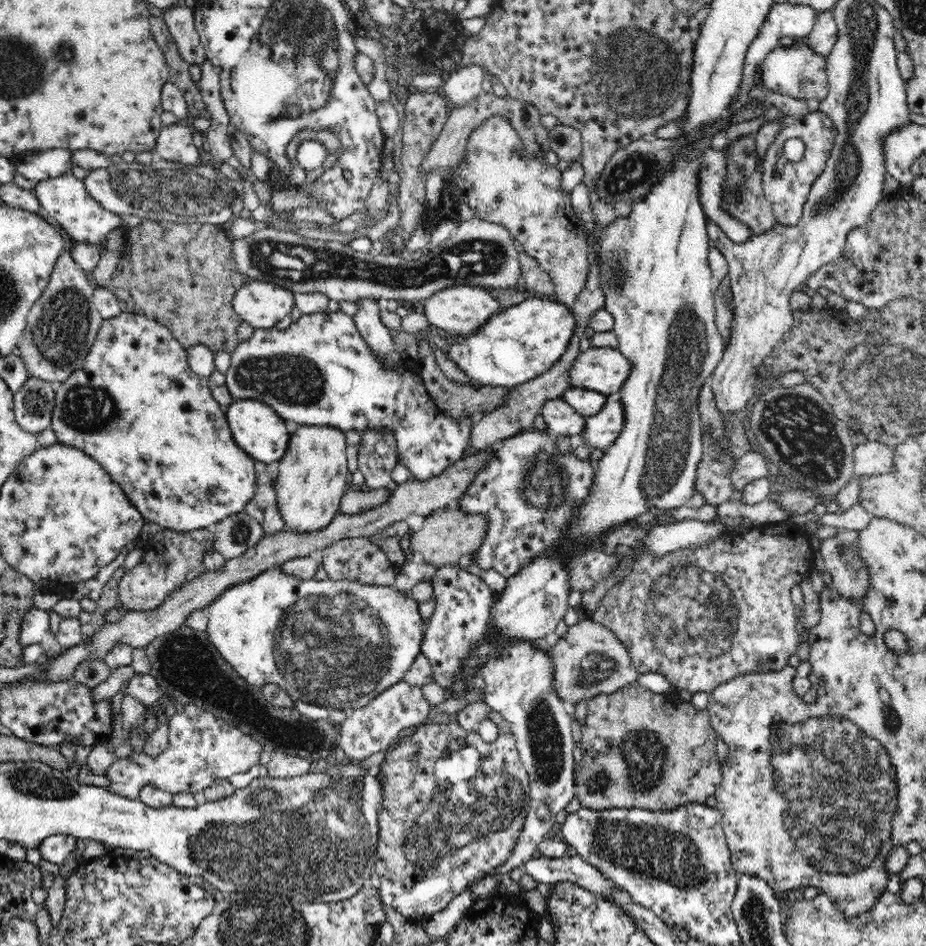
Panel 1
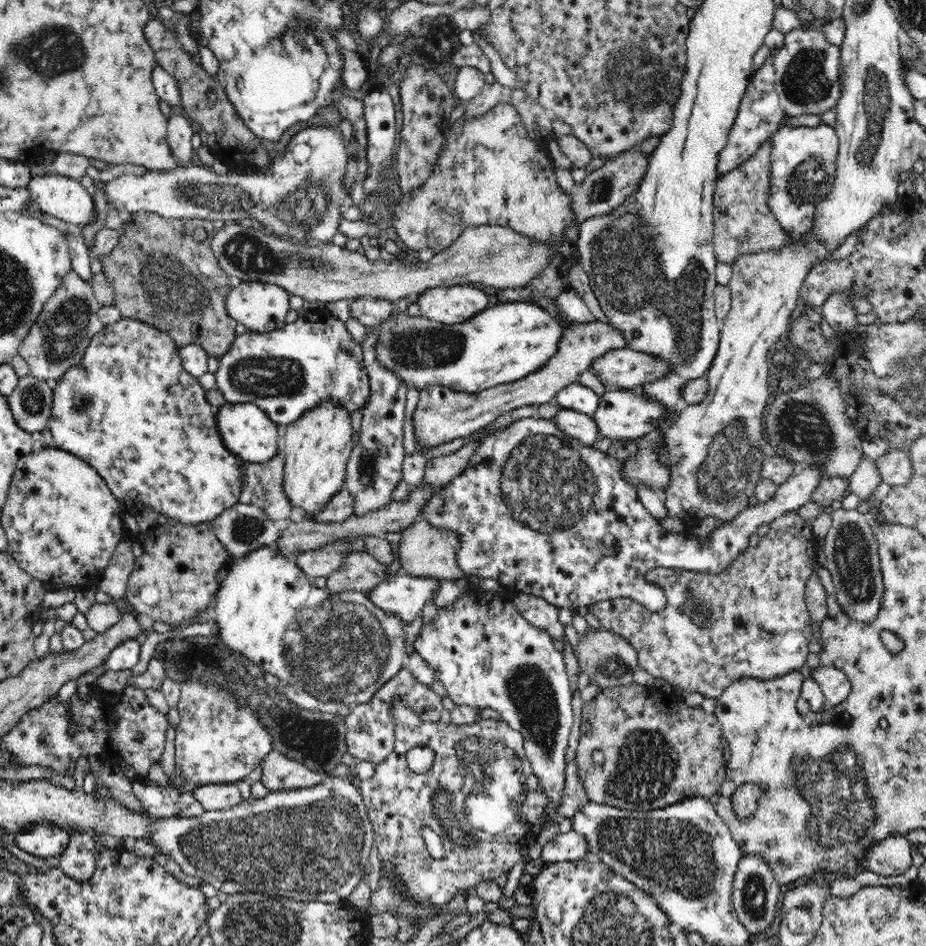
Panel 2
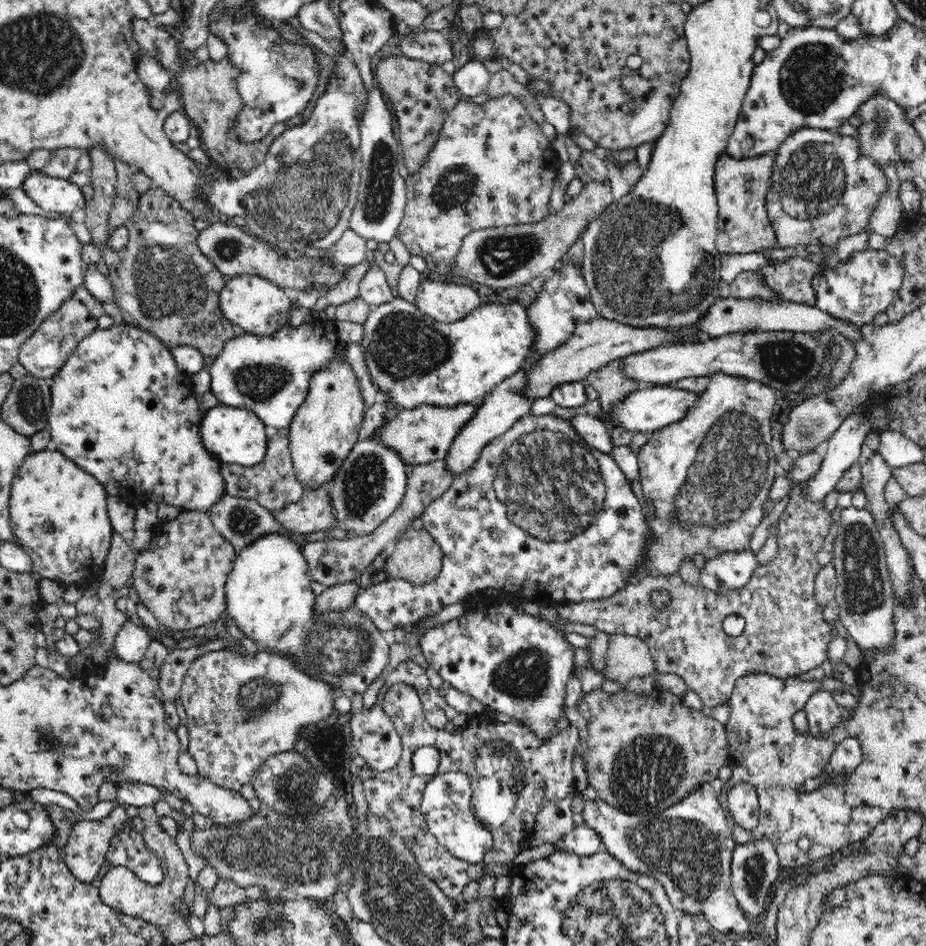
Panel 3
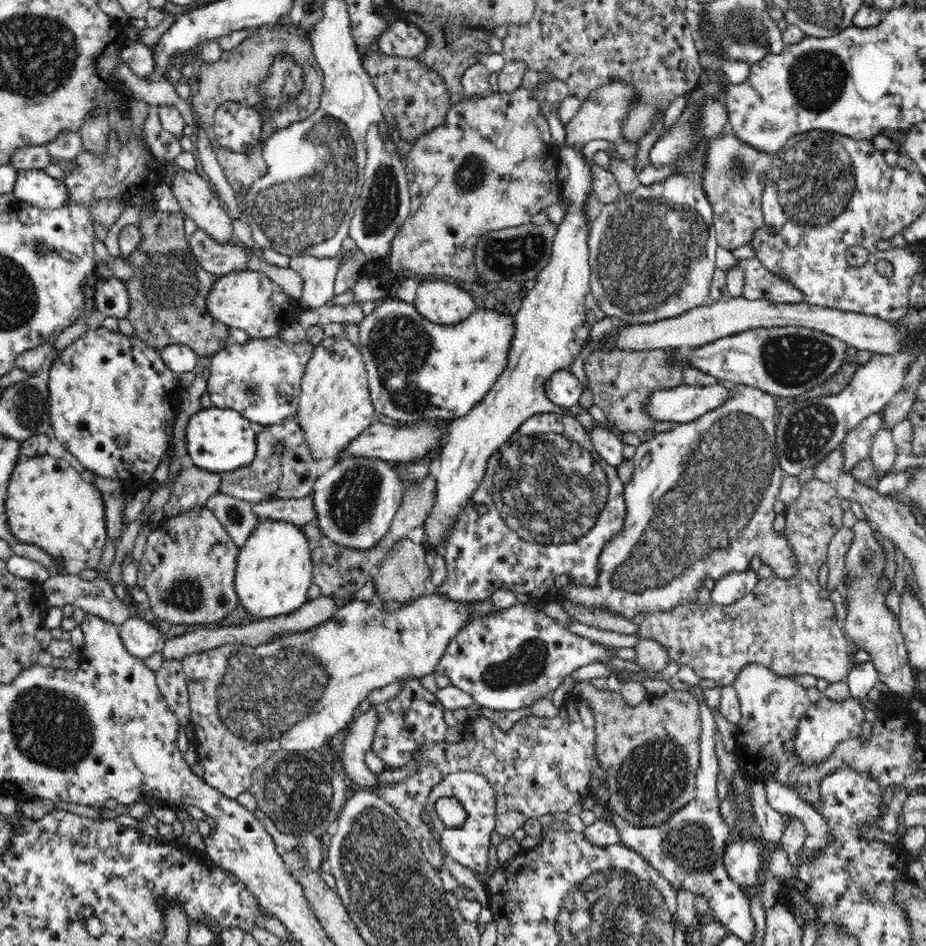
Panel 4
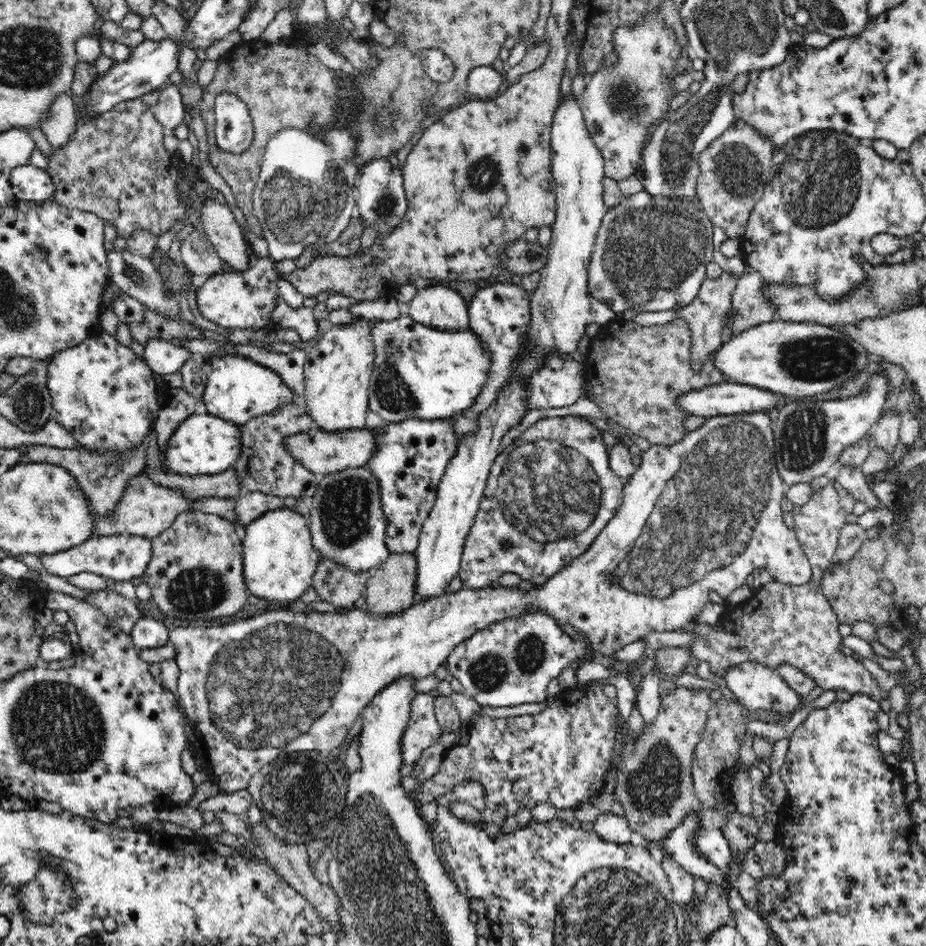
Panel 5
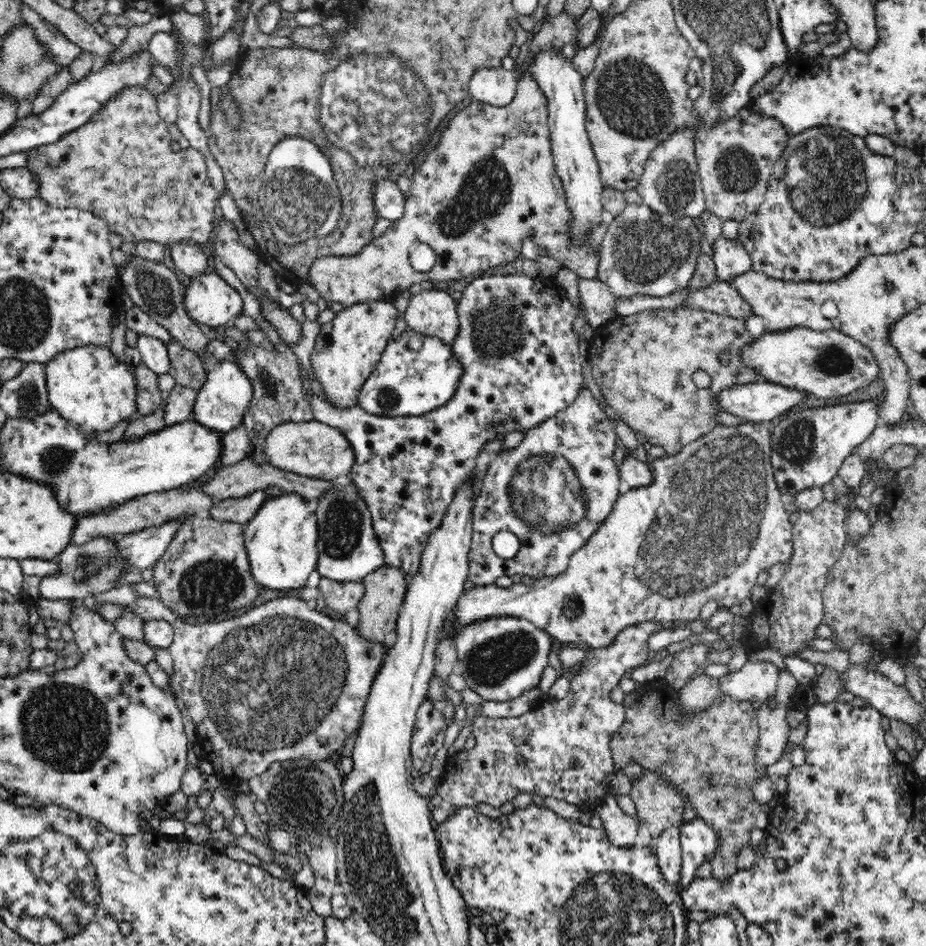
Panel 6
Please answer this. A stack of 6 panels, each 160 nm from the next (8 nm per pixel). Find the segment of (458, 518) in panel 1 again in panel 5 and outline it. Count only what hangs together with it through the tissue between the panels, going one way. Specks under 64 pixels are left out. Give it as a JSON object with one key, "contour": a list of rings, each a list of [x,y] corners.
{"contour":[[[394,551],[376,567],[368,577],[364,597],[368,610],[379,615],[400,614],[406,607],[413,605],[415,586],[417,585],[417,558],[411,551]]]}

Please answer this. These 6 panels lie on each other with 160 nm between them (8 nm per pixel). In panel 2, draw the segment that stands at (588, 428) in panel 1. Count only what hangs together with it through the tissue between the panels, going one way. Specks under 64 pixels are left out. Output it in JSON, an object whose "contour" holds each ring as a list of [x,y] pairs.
{"contour":[[[625,391],[605,392],[599,398],[599,405],[593,414],[594,421],[601,437],[607,436],[612,441],[627,441],[642,437],[651,431],[660,421],[663,415],[663,408],[657,402],[647,400],[641,391]]]}

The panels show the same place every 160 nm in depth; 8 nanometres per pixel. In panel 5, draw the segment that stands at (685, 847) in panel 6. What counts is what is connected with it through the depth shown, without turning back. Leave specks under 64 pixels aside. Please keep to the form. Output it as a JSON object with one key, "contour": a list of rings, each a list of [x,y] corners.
{"contour":[[[707,828],[706,832],[700,836],[697,846],[710,862],[724,872],[734,864],[730,841],[726,836],[722,836],[718,828]]]}

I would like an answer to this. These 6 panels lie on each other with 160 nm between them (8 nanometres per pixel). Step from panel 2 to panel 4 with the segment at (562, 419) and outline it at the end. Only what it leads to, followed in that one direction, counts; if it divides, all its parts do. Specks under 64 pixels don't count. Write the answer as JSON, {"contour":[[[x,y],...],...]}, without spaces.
{"contour":[[[595,424],[588,435],[593,444],[593,452],[598,453],[607,463],[617,467],[624,462],[623,448],[626,444],[622,442],[619,433]]]}

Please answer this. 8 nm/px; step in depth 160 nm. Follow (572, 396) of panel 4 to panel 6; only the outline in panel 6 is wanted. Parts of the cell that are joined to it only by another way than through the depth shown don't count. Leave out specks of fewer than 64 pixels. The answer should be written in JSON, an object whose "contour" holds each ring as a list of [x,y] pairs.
{"contour":[[[506,274],[506,276],[486,276],[472,280],[465,290],[462,292],[462,298],[457,301],[459,316],[459,333],[450,343],[454,347],[454,351],[458,353],[460,361],[462,361],[465,373],[463,380],[454,397],[447,402],[446,405],[434,410],[434,412],[423,414],[422,417],[381,417],[368,414],[362,407],[340,410],[333,408],[328,401],[318,397],[318,395],[308,392],[304,389],[304,397],[308,401],[308,405],[312,407],[314,418],[318,422],[327,423],[328,426],[336,426],[348,439],[350,439],[351,447],[355,451],[355,461],[351,468],[350,479],[354,479],[354,483],[358,485],[360,493],[364,495],[367,506],[372,512],[372,523],[375,527],[376,536],[384,553],[384,562],[388,566],[402,567],[406,571],[406,578],[410,579],[420,566],[421,551],[424,550],[425,543],[428,542],[429,532],[436,530],[442,520],[452,499],[453,492],[457,486],[470,474],[476,466],[476,458],[483,451],[484,444],[487,440],[502,440],[506,434],[510,432],[525,432],[544,422],[545,419],[552,418],[561,410],[568,408],[579,396],[584,384],[582,375],[582,360],[580,360],[580,336],[574,331],[572,324],[580,311],[560,289],[556,289],[553,282],[549,282],[547,278],[539,276],[537,278],[529,278],[522,274]]]}

